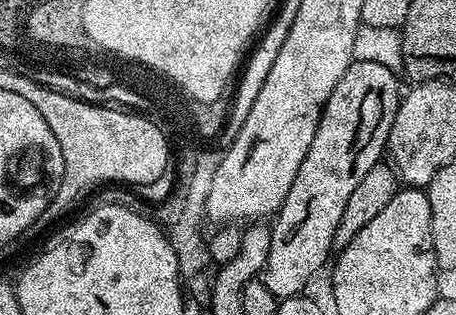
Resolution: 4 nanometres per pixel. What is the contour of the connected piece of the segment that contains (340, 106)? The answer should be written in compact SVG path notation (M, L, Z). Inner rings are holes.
M355 61L348 71L344 71L340 83L336 83L320 115L312 145L272 221L271 254L290 253L302 245L302 253L294 253L290 257L290 273L273 267L265 270L264 280L272 295L281 299L305 294L306 284L325 267L326 260L327 265L331 260L336 227L340 224L340 215L344 215L352 190L374 165L383 160L386 140L400 100L398 81L394 77L397 77L395 70L380 67L380 63ZM306 217L310 217L314 225L306 225Z

